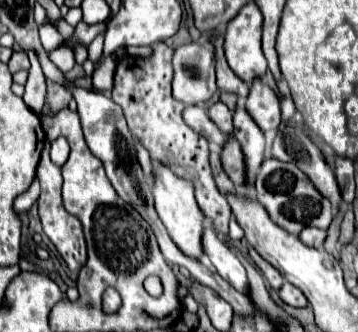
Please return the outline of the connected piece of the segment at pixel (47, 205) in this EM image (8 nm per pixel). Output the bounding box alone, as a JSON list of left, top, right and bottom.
[37,150,87,272]

